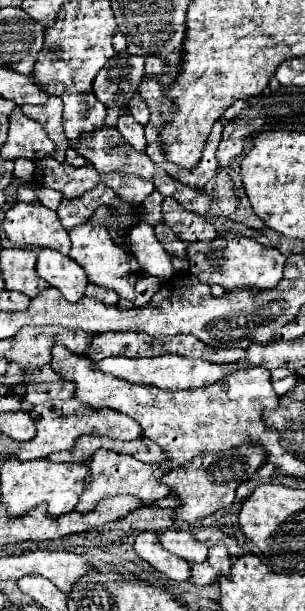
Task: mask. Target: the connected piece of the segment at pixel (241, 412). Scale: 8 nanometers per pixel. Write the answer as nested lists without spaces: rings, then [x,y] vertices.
[[[63,345],[53,347],[51,367],[59,371],[65,379],[75,381],[74,396],[89,405],[91,409],[115,409],[121,411],[143,427],[143,433],[163,447],[171,459],[179,465],[191,461],[204,453],[223,453],[233,447],[241,447],[245,441],[273,441],[277,443],[275,431],[263,425],[261,415],[265,409],[275,409],[279,397],[273,391],[271,375],[267,369],[251,367],[241,369],[223,379],[201,387],[185,391],[167,391],[153,386],[127,383],[111,375],[103,375],[91,367],[91,361],[83,355],[67,351]]]

